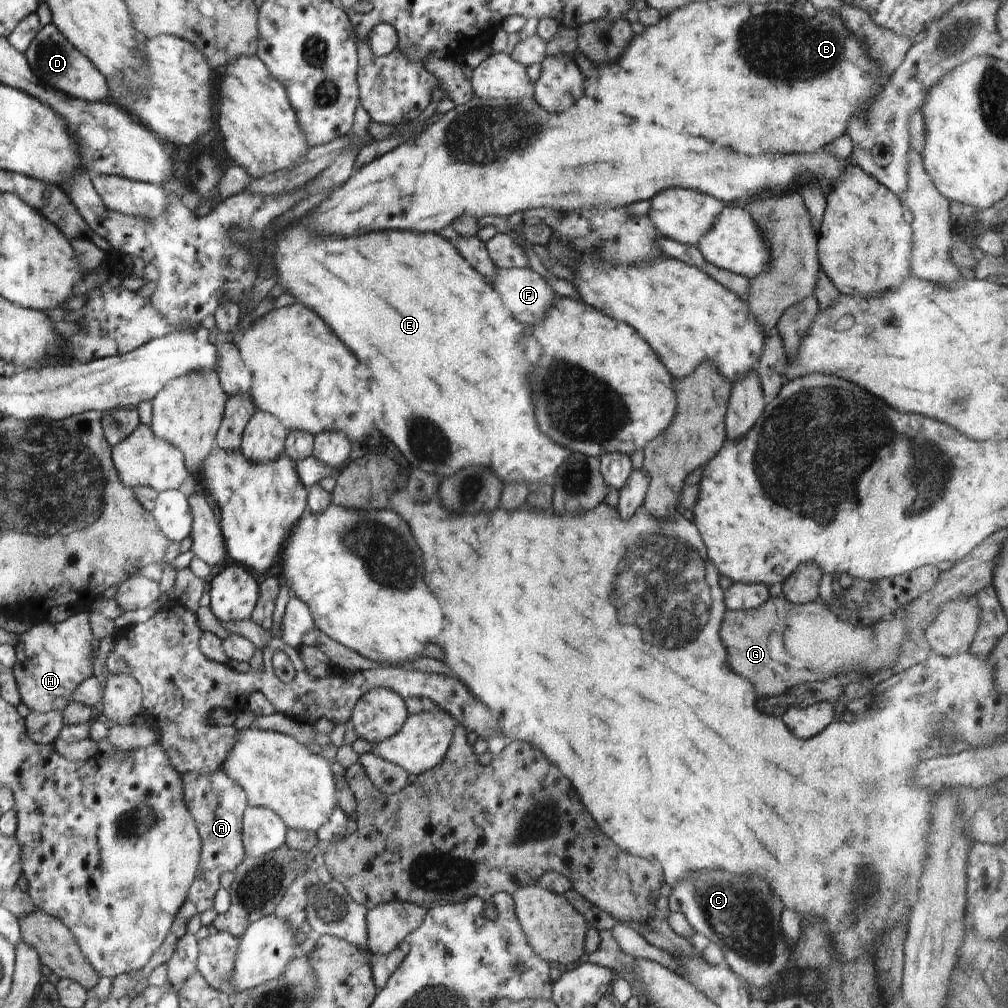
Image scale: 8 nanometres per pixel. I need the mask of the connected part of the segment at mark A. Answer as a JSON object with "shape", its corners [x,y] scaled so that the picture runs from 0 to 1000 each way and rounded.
{"shape":[[[220,764],[204,767],[188,767],[181,769],[180,775],[182,778],[182,787],[184,795],[188,805],[189,811],[192,813],[197,830],[199,831],[199,848],[196,856],[192,873],[188,878],[186,893],[190,895],[195,901],[196,907],[203,903],[211,901],[211,891],[214,884],[218,881],[218,869],[222,865],[231,865],[233,861],[240,855],[243,850],[241,840],[241,808],[245,800],[245,790],[237,778],[231,774]]]}

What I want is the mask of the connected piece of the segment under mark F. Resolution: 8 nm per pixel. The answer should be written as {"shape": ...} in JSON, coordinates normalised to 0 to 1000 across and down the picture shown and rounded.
{"shape":[[[493,266],[485,279],[500,304],[520,322],[530,323],[554,295],[542,276],[527,266]]]}

